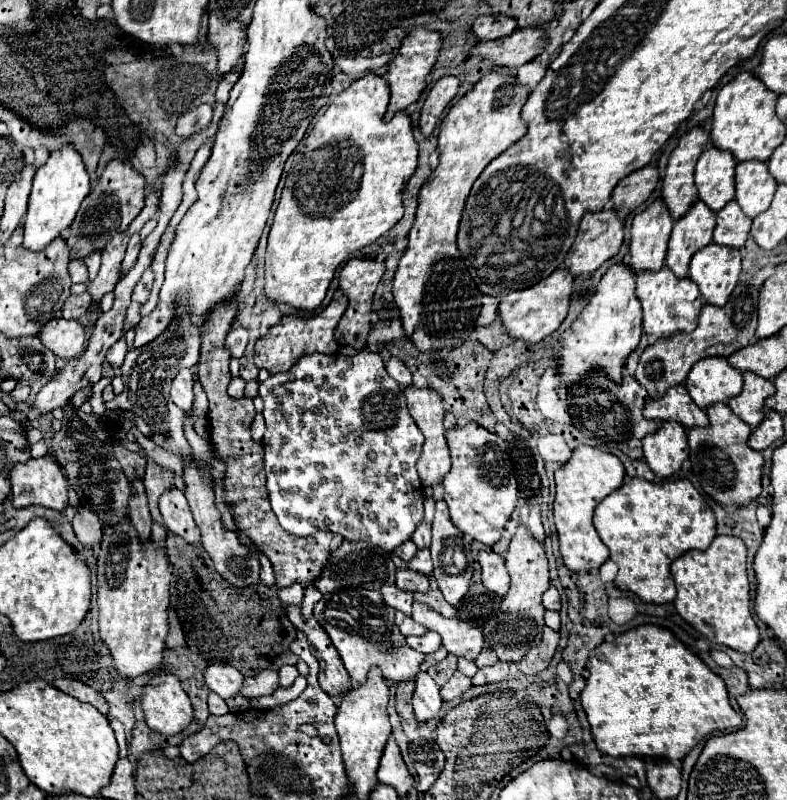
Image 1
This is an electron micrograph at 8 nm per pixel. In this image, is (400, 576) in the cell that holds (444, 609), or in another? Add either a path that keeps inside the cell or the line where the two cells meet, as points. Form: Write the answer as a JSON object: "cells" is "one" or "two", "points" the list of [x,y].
{"cells":"two","points":[[415,593],[426,593],[429,590],[430,583],[428,576]]}

